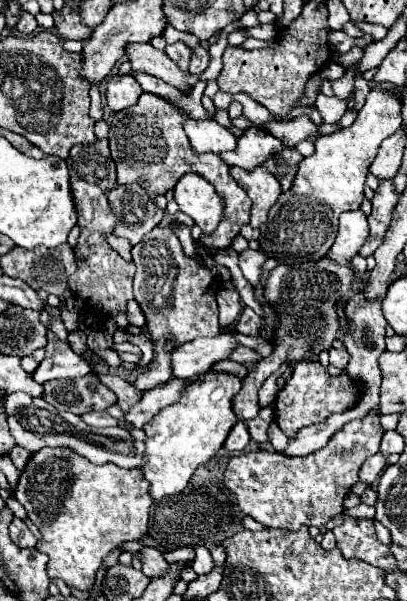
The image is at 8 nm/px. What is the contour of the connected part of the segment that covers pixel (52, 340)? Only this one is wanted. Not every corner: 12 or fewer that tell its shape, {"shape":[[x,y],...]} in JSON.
{"shape":[[48,329],[46,357],[38,383],[92,373],[94,361],[74,355]]}

